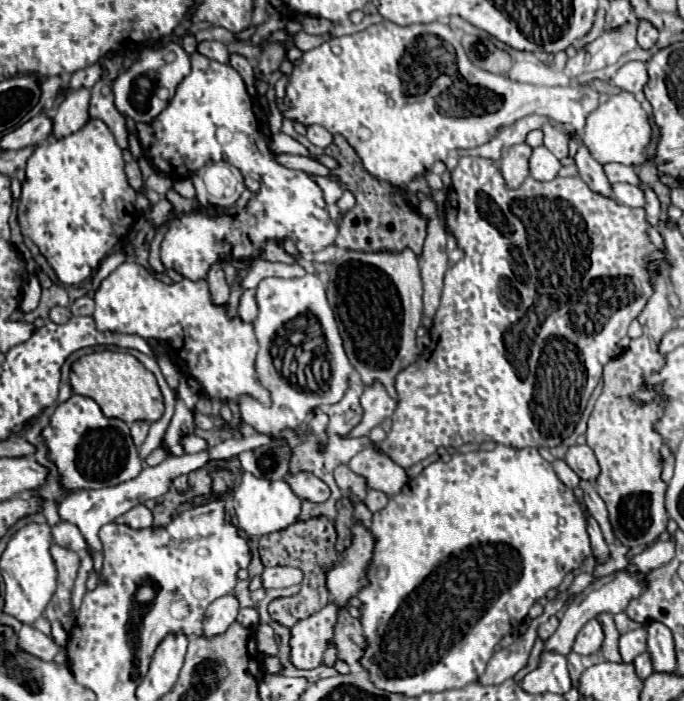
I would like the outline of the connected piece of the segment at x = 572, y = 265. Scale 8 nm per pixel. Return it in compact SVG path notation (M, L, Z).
M463 156L459 158L457 168L451 172L453 186L449 190L447 198L447 218L451 218L451 224L447 230L457 238L457 246L465 252L465 258L459 260L449 272L445 274L445 286L443 286L443 296L441 296L441 306L433 318L433 328L431 328L431 340L433 340L433 350L423 352L417 362L409 364L395 376L395 390L397 390L397 406L391 416L393 426L387 438L379 444L379 448L399 466L411 468L413 464L421 462L429 454L433 454L439 446L453 446L459 448L461 444L467 442L499 442L505 446L515 446L515 448L551 448L561 444L563 438L571 436L575 430L581 412L585 410L585 404L593 392L593 388L601 382L601 372L603 366L615 356L617 342L627 334L629 324L641 314L645 308L647 300L653 294L651 280L655 272L659 270L649 270L649 264L655 260L665 260L667 252L659 250L651 238L649 238L649 228L651 224L647 222L645 210L643 208L631 208L625 204L619 204L615 198L607 198L603 194L593 192L579 176L573 178L555 178L551 182L537 182L535 178L527 176L525 182L511 190L507 188L501 170L497 162L491 158L481 158L481 156Z

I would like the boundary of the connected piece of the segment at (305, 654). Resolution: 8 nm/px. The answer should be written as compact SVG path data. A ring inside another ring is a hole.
M327 604L291 628L291 662L297 668L317 668L323 662L331 630L337 622L337 606Z

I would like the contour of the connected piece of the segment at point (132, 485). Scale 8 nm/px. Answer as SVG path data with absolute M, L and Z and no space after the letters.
M253 434L253 436L245 436L245 438L229 438L227 442L221 442L219 446L215 446L215 450L203 450L203 452L197 452L197 454L183 454L183 456L169 456L167 460L163 460L159 466L155 468L149 468L145 466L141 470L139 476L127 480L127 482L121 482L117 486L109 486L109 488L101 488L101 490L81 490L81 492L73 492L71 496L67 496L61 504L59 504L59 516L61 520L65 522L71 522L75 524L81 534L85 536L89 548L95 552L93 560L95 560L95 570L101 572L101 564L103 564L103 548L101 548L101 542L99 542L99 528L103 524L109 524L109 522L115 522L115 518L119 518L121 514L125 514L127 510L131 510L133 506L137 504L143 504L145 500L155 500L159 498L161 494L165 494L169 488L171 488L171 480L179 474L189 474L191 470L197 470L201 468L205 462L209 460L225 460L225 458L231 458L231 456L237 456L241 454L243 450L253 450L253 448L259 448L259 446L265 446L267 442L271 442L269 436L265 434Z

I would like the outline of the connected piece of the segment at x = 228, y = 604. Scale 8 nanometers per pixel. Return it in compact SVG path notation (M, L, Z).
M225 594L217 598L215 602L211 602L205 614L205 622L203 622L205 636L223 634L223 630L227 630L231 622L235 622L237 612L239 612L239 602L233 594Z

